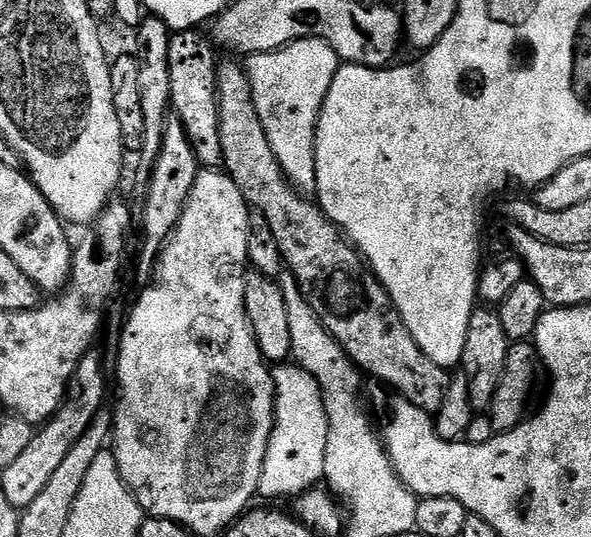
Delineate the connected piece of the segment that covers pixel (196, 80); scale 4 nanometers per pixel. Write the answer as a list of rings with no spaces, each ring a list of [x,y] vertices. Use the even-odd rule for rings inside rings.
[[[197,30],[187,32],[173,32],[171,36],[171,54],[169,65],[171,66],[171,82],[177,86],[173,90],[171,101],[172,111],[176,119],[185,127],[185,133],[189,136],[198,165],[207,168],[221,168],[225,163],[223,154],[223,142],[221,141],[221,123],[219,122],[219,110],[217,109],[217,78],[218,57],[213,57],[215,48],[208,39],[201,37]],[[181,84],[189,84],[181,89]]]

